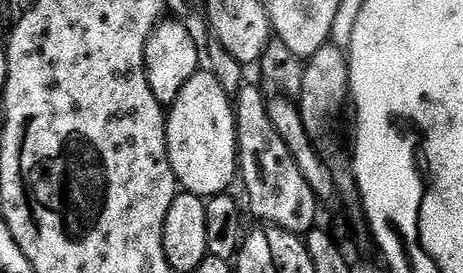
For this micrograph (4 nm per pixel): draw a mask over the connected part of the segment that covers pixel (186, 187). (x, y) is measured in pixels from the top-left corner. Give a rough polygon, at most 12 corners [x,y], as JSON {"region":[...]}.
{"region":[[206,70],[165,119],[184,193],[208,200],[238,177],[235,106]]}

